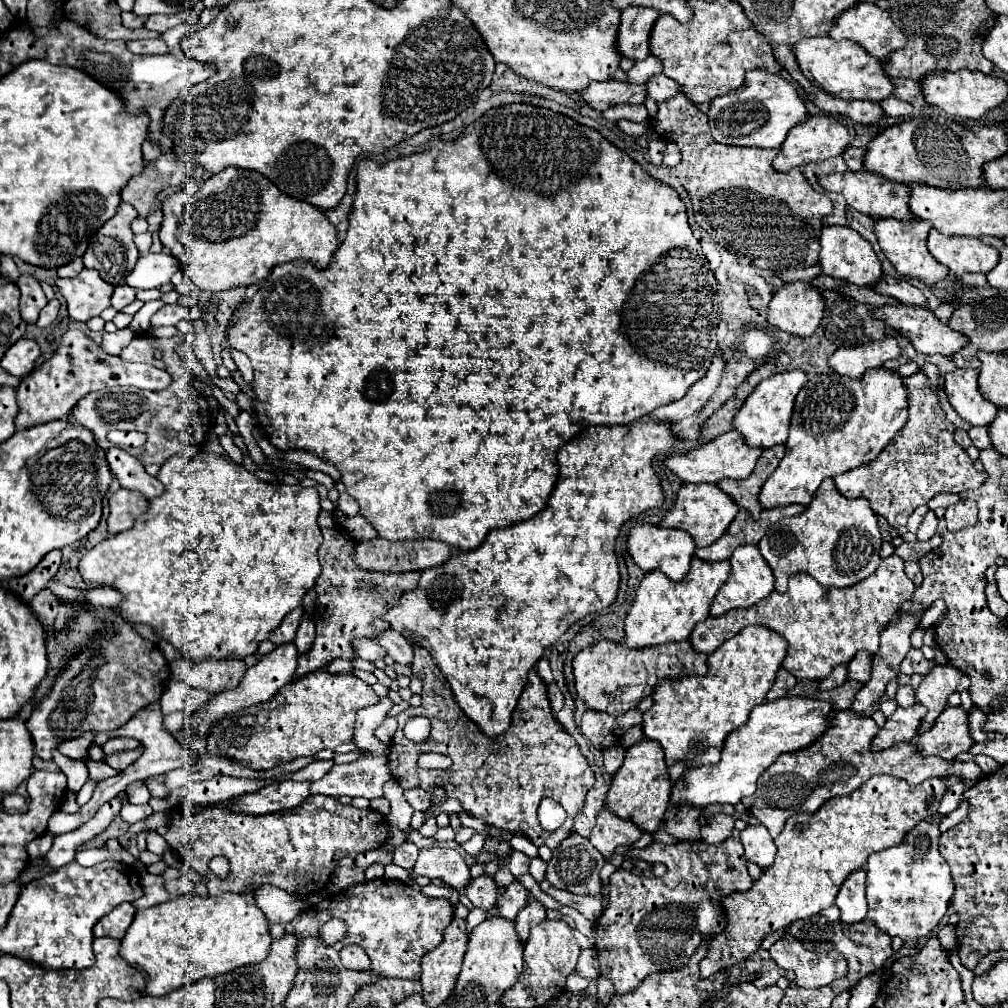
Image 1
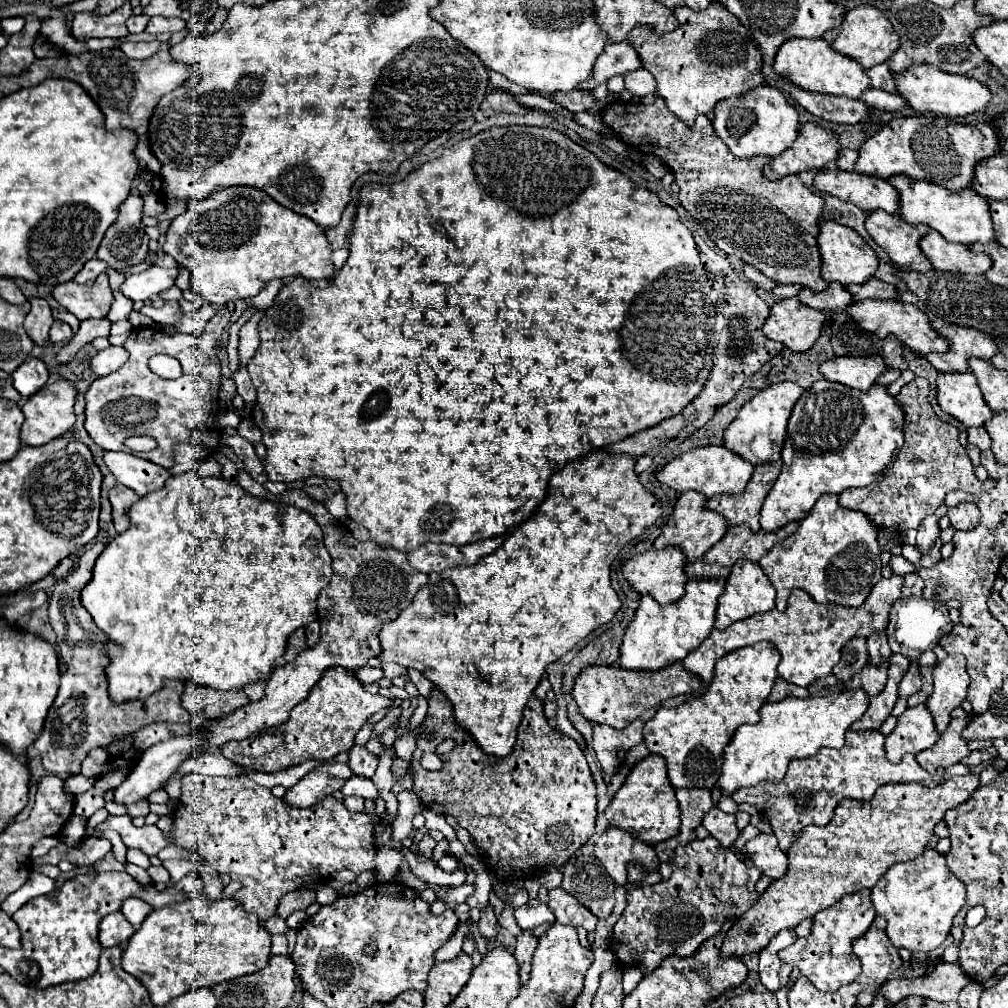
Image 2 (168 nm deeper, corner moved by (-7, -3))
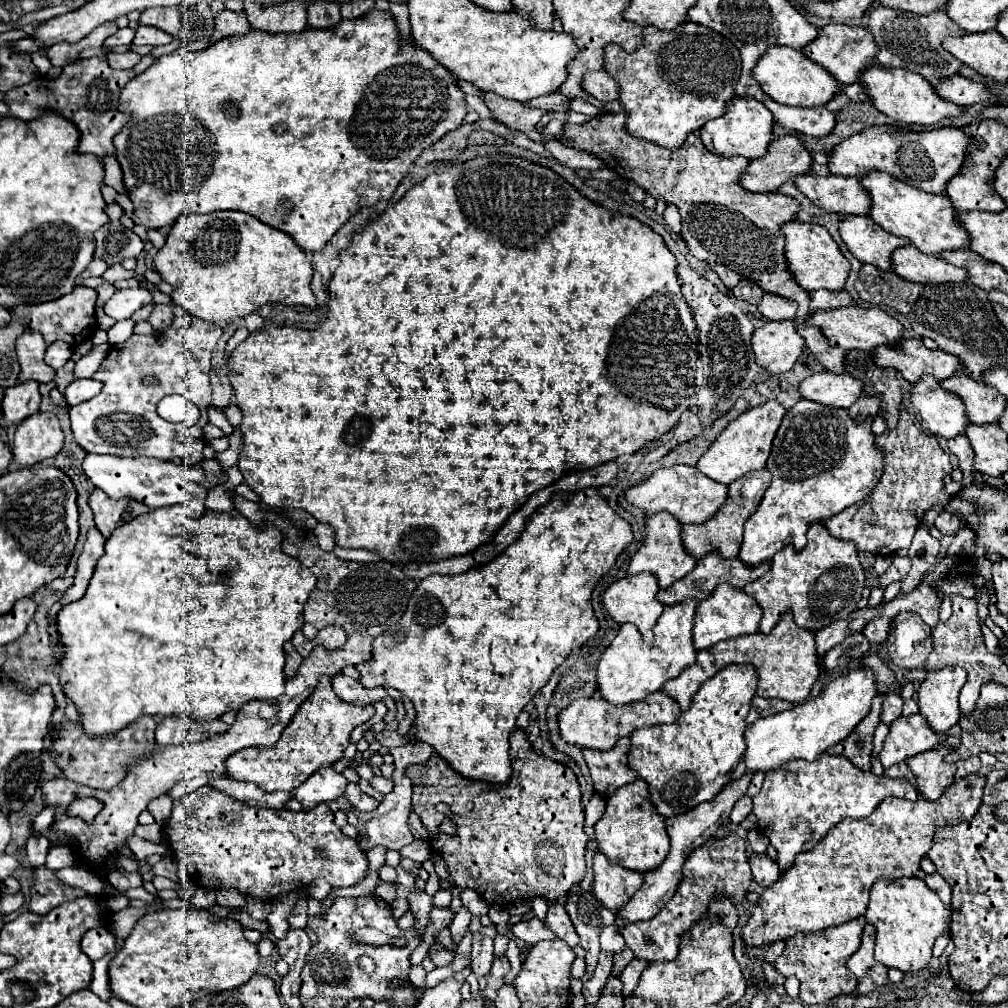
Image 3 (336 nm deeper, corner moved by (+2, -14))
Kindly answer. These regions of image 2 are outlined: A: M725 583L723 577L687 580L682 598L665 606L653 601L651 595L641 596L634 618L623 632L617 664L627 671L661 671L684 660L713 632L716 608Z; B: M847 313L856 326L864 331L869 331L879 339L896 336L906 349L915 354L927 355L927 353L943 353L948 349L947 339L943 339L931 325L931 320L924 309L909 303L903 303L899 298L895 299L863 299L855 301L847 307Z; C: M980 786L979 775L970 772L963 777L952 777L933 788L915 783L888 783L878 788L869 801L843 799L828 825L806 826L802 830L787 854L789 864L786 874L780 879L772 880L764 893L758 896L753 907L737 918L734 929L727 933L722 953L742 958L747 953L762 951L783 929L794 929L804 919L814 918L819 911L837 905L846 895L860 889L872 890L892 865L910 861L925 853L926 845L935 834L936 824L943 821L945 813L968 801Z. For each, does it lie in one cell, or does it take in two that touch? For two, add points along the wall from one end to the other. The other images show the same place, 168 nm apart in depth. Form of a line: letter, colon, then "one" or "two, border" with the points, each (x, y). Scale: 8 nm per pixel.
A: one
B: one
C: one

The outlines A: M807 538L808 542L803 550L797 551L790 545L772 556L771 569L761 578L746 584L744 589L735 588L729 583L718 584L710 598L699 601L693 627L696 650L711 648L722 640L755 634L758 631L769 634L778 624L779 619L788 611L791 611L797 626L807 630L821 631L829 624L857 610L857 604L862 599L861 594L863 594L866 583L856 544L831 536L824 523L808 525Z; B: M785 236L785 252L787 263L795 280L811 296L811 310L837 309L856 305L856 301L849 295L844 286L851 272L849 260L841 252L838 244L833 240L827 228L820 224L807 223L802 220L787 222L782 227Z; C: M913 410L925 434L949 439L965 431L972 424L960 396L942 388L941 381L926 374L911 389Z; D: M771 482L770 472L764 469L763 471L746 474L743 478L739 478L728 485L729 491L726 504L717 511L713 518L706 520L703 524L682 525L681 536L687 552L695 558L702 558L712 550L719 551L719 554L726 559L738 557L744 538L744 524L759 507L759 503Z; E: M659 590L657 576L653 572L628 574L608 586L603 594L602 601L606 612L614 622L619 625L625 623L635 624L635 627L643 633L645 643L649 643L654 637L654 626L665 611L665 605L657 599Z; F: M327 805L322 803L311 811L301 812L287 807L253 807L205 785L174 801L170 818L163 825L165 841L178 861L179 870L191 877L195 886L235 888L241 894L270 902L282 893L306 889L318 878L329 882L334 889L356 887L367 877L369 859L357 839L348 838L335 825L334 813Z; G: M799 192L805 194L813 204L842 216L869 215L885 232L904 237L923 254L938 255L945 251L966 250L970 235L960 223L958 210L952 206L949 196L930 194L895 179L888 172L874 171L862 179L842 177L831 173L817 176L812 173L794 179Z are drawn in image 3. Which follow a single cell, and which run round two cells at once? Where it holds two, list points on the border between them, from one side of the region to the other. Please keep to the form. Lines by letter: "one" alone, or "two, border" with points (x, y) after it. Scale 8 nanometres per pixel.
A: two, border (744, 589), (756, 601), (762, 611), (759, 630)
B: two, border (843, 290), (830, 291), (822, 288), (809, 292)
C: one
D: one
E: one
F: one
G: two, border (860, 179), (861, 185), (870, 196), (868, 214)

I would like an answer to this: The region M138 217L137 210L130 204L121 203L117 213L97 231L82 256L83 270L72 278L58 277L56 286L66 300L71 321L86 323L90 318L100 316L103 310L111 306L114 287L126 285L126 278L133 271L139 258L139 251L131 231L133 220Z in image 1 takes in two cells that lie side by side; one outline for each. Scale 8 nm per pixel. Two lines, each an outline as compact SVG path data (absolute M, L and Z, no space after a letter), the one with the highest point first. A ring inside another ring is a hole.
M121 203L117 213L97 231L92 237L92 241L88 244L88 249L82 256L83 265L86 268L97 270L101 278L112 286L126 285L126 278L133 271L135 263L139 258L139 251L135 242L133 242L134 234L131 231L133 220L138 217L137 210L130 204Z
M83 267L83 270L72 278L58 277L56 286L66 300L67 311L71 321L86 323L90 318L100 316L103 310L111 306L111 295L114 286L105 282L95 269Z

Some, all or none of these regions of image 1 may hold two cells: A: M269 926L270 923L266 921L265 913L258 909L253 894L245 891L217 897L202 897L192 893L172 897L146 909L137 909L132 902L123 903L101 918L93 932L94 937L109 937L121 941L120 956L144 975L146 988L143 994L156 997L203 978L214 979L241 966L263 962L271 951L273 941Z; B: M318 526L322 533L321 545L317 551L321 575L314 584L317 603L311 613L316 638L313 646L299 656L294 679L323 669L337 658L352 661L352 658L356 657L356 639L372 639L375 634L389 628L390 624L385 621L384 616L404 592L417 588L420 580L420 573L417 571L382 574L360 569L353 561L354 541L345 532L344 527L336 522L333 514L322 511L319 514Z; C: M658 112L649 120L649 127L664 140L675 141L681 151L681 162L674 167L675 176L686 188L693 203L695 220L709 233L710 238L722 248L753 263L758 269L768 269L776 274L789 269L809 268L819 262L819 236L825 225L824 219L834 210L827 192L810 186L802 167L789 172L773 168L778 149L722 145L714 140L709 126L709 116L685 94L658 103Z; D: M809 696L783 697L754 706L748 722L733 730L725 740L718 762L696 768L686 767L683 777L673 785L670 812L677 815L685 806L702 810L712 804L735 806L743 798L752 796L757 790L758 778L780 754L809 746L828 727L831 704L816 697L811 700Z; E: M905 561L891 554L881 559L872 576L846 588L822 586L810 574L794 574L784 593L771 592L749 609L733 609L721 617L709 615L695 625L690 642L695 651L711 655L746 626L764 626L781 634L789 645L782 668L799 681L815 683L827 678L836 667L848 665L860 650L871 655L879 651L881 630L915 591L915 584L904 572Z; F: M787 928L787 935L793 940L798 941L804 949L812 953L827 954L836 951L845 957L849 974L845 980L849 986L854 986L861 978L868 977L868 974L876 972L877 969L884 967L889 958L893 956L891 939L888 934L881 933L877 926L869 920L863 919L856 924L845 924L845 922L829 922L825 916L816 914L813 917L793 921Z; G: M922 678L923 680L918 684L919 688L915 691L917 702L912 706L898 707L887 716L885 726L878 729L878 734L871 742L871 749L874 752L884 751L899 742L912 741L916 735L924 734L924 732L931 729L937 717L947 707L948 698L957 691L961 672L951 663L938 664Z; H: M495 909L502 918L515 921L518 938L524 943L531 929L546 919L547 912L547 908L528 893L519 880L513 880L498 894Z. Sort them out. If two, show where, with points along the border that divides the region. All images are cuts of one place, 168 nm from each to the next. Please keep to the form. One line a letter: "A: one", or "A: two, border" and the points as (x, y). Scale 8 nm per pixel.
A: two, border (138, 909), (124, 936), (119, 940)
B: one
C: one
D: one
E: one
F: one
G: two, border (917, 702), (922, 703), (926, 707), (926, 713), (921, 718), (916, 729), (918, 734)
H: two, border (528, 893), (527, 902), (518, 910), (515, 920)

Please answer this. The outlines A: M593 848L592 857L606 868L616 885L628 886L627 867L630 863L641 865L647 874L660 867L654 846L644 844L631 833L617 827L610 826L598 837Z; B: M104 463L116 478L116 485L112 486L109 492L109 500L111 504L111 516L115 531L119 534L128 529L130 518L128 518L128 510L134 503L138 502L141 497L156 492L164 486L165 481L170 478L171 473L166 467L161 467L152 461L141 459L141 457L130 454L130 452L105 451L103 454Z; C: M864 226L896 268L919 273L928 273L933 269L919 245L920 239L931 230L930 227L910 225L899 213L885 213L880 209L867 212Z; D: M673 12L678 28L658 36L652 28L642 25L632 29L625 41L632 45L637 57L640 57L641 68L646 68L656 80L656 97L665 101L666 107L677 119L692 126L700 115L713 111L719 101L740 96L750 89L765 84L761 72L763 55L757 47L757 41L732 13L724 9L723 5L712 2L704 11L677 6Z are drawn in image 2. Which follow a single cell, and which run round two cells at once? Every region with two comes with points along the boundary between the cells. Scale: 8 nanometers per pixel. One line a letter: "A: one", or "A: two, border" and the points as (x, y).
A: one
B: two, border (116, 482), (128, 486), (140, 497)
C: one
D: one

